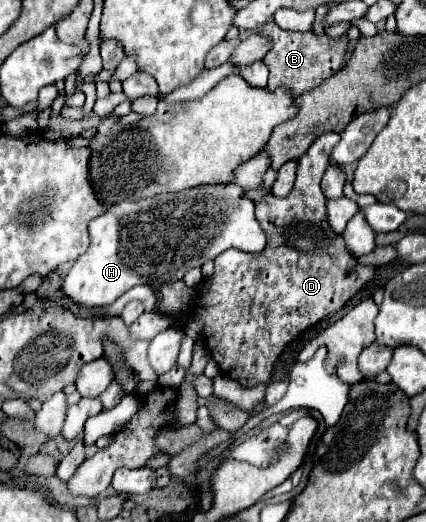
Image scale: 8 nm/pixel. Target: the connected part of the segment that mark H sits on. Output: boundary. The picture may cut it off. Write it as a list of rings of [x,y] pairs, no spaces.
[[[213,184],[111,206],[89,224],[89,248],[63,276],[61,292],[87,308],[107,306],[137,284],[161,286],[181,280],[185,272],[229,248],[263,252],[265,232],[255,218],[253,202],[241,198],[241,192],[243,188],[233,184]]]

